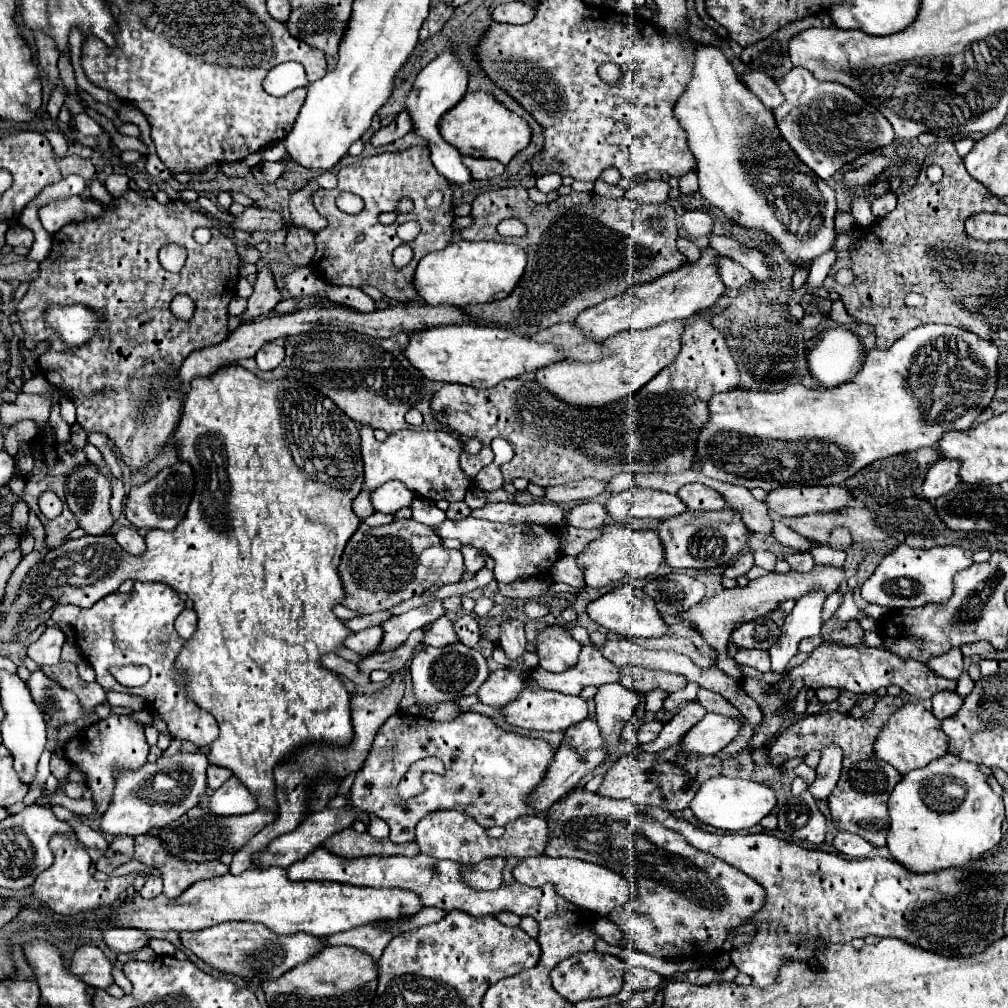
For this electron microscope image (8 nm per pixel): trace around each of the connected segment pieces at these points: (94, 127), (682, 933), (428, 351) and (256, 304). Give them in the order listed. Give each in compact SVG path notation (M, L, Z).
M78 114L78 116L74 116L74 124L76 124L76 128L78 128L82 134L86 134L86 136L98 136L98 134L100 134L100 126L98 126L88 114Z
M576 788L556 800L552 806L552 818L546 818L546 822L550 838L544 854L554 858L578 858L606 866L608 870L632 880L632 886L636 886L636 896L632 896L632 902L626 902L608 914L608 918L622 930L628 948L646 952L656 958L710 956L722 950L722 938L728 928L736 928L748 922L754 912L764 906L766 894L756 880L748 878L742 870L728 866L724 860L692 848L692 844L684 842L682 834L660 826L660 822L652 822L648 814L638 814L638 806L634 802L614 800L584 788Z
M476 324L436 326L410 334L410 344L404 354L414 368L434 382L468 384L474 388L492 388L504 378L526 376L542 366L558 362L562 356L562 352L552 344L538 344L530 338L514 334L512 330Z
M266 266L258 272L258 280L254 284L254 294L248 298L248 308L244 312L246 320L254 320L260 314L270 312L280 302L280 292L274 282L272 270Z

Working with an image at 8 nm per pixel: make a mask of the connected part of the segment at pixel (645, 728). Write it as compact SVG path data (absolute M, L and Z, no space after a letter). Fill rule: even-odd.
M660 720L644 722L644 724L640 726L640 730L638 730L638 742L640 742L640 744L648 744L648 742L656 740L658 734L660 734L660 730L662 730L662 726L664 726L664 722L660 722Z

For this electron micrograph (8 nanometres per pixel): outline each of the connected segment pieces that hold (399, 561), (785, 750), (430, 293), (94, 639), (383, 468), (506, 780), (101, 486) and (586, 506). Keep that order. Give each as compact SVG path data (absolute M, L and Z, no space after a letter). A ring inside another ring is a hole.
M394 520L380 528L360 524L348 540L338 564L338 574L344 586L342 606L358 614L374 614L420 596L432 586L460 582L464 576L464 560L460 550L446 550L442 540L430 526L416 520Z
M880 696L876 702L876 710L866 712L868 718L852 718L850 714L842 714L838 710L828 710L824 714L810 714L790 726L778 740L770 746L768 758L772 764L784 764L792 758L804 758L811 750L821 751L827 744L838 744L844 752L844 768L838 786L834 788L834 822L872 822L872 824L888 824L888 808L886 800L892 788L900 782L900 772L896 772L888 762L878 760L874 754L874 740L890 718L902 706L900 696Z
M454 242L444 250L430 252L418 262L414 274L414 288L430 306L468 306L482 302L496 302L506 298L526 268L526 252L516 244L504 242Z
M136 582L132 592L128 594L108 594L102 600L98 600L94 606L90 608L78 608L78 606L56 606L52 610L52 620L58 622L66 622L74 628L74 636L76 636L76 644L82 650L84 658L90 662L90 666L96 670L96 682L106 690L106 692L124 692L124 694L134 694L134 696L142 696L152 710L156 710L164 722L168 724L168 730L174 738L178 740L190 740L196 746L208 746L216 740L218 734L218 724L214 720L212 714L200 710L194 702L188 702L188 696L181 688L181 678L177 676L175 661L184 642L180 638L180 634L174 630L174 620L178 618L178 614L184 610L184 602L180 600L178 592L172 590L166 584L160 582ZM126 664L136 664L136 666L150 666L150 680L140 686L140 688L126 688L122 684L116 682L116 678L108 672L110 666L126 666Z
M360 426L362 436L362 460L364 460L364 484L372 490L382 486L388 480L404 482L418 496L438 502L438 500L464 500L468 488L474 486L474 480L468 478L460 464L462 442L456 434L448 430L422 432L422 430L400 430L390 434L384 442L378 442L372 426Z
M460 712L450 722L394 714L378 730L374 744L350 788L350 800L358 810L374 812L382 818L390 826L388 838L396 844L414 840L416 824L434 810L466 812L484 828L506 826L518 816L534 814L526 804L526 796L546 774L552 756L554 752L548 742L504 732L490 718L476 712ZM422 756L440 758L446 766L446 776L426 784L426 792L418 798L402 800L396 786L410 764L422 760Z
M92 462L78 466L66 480L66 502L68 506L74 506L72 512L86 534L100 536L112 528L114 518L108 506L110 496L110 480L102 476Z
M580 502L566 510L566 524L574 528L598 528L606 520L606 510L598 502Z

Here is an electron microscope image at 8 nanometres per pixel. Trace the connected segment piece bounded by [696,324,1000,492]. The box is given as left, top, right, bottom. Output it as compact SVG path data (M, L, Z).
M924 324L918 326L910 332L906 332L902 338L898 338L894 342L894 346L890 346L888 350L880 352L880 350L872 350L866 356L866 366L860 370L860 374L856 374L854 382L848 382L844 386L836 386L830 390L810 390L802 384L790 384L780 392L750 392L744 388L736 388L730 392L720 392L714 394L710 398L710 420L708 424L702 428L700 432L700 440L696 444L696 454L702 458L702 474L714 480L722 480L728 484L738 484L744 488L762 488L766 492L782 488L782 486L830 486L830 484L844 484L846 478L850 478L852 474L856 474L860 468L894 456L894 454L902 454L902 452L912 452L918 450L922 446L936 446L938 440L942 438L944 432L950 430L968 430L972 426L972 422L982 414L982 410L992 402L994 392L996 392L996 382L998 382L998 358L1000 358L1000 350L972 334L970 330L964 330L960 326L946 326L946 324Z

